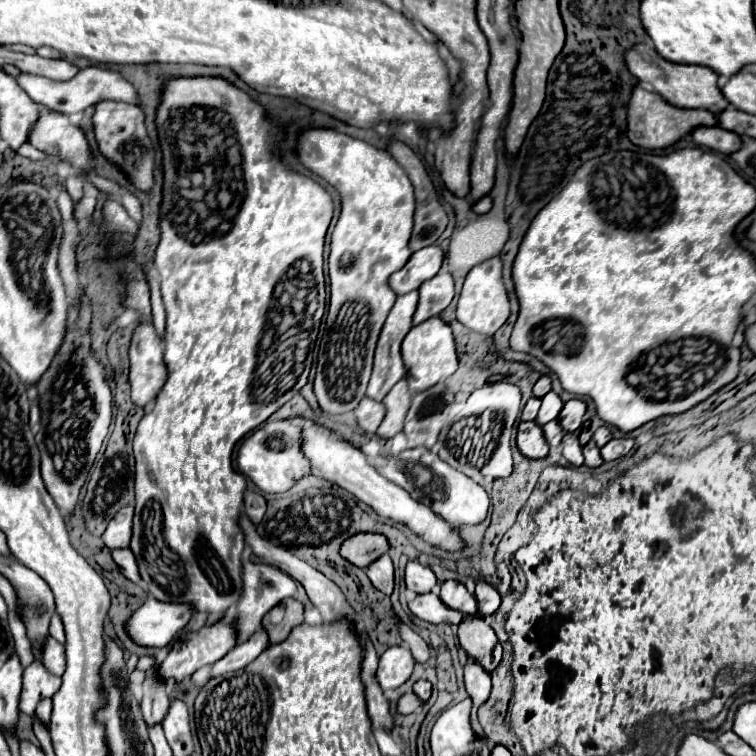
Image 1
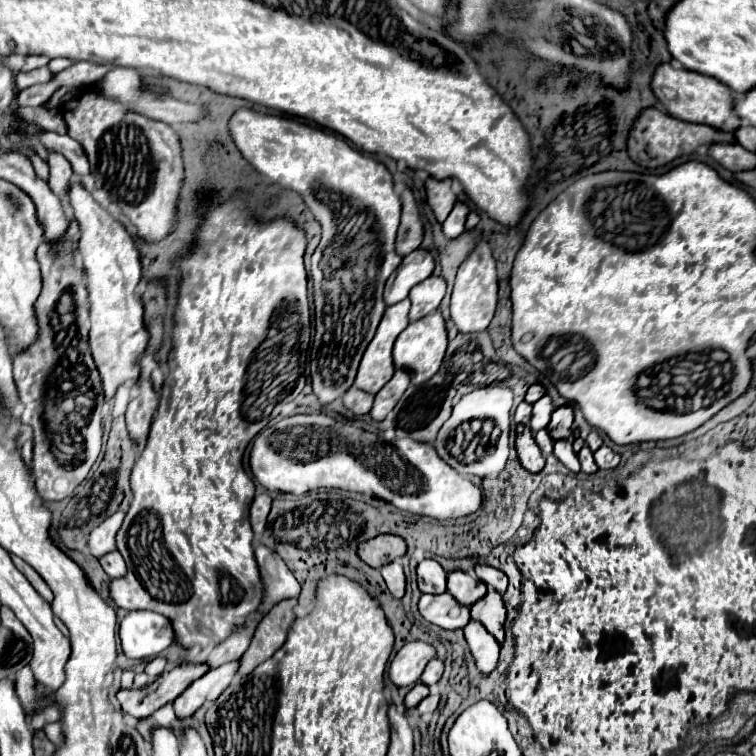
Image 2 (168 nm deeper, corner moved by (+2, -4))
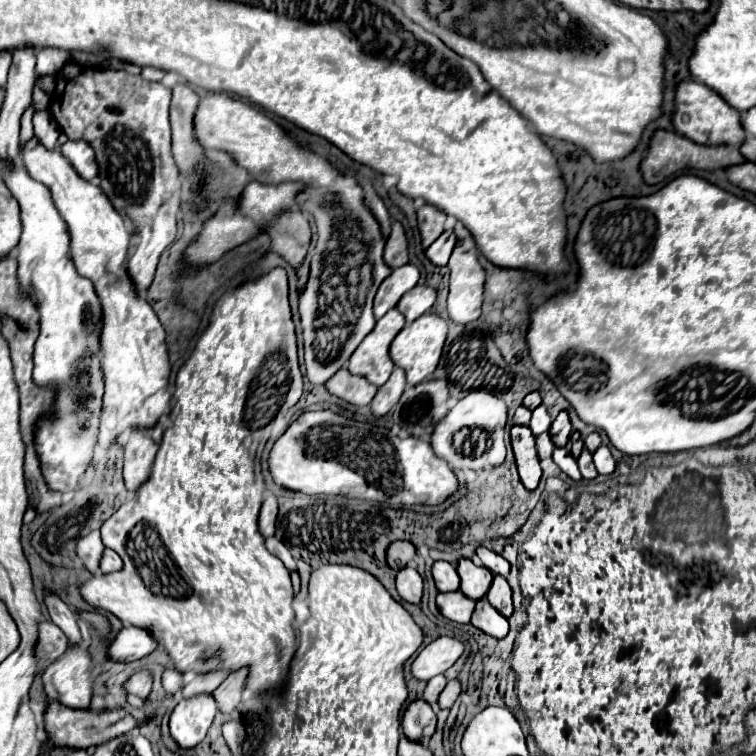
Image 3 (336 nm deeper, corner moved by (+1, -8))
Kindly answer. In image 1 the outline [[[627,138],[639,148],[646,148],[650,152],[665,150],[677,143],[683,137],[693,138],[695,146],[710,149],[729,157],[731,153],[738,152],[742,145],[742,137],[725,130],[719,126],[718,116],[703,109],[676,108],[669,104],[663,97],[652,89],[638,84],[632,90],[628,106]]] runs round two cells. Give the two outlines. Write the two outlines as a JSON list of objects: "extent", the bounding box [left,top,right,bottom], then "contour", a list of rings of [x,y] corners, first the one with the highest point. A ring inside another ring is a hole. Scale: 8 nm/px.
[{"extent":[627,84,718,152],"contour":[[[638,84],[632,90],[628,106],[627,138],[639,148],[646,148],[650,152],[665,150],[677,143],[683,137],[691,136],[693,130],[699,126],[718,126],[718,116],[703,109],[676,108],[652,89]]]},{"extent":[690,126,742,157],"contour":[[[699,126],[693,130],[690,139],[698,147],[710,149],[729,157],[731,153],[738,152],[742,145],[742,137],[718,126]]]}]

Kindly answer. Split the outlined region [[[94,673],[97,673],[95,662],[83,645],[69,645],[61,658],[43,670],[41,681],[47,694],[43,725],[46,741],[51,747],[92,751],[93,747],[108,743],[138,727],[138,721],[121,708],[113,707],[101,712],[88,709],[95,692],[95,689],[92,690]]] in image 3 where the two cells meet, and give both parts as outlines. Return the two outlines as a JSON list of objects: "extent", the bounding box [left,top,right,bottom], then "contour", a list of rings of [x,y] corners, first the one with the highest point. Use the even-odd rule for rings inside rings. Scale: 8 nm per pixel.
[{"extent":[41,645,95,710],"contour":[[[69,645],[67,652],[46,667],[41,674],[41,681],[47,699],[75,710],[90,708],[95,662],[83,645]]]},{"extent":[43,699,138,751],"contour":[[[47,699],[46,710],[43,713],[44,730],[46,730],[46,741],[51,747],[92,751],[93,747],[108,743],[120,735],[125,735],[131,729],[138,727],[138,721],[129,712],[121,708],[113,707],[105,711],[75,710],[67,708],[56,700]]]}]

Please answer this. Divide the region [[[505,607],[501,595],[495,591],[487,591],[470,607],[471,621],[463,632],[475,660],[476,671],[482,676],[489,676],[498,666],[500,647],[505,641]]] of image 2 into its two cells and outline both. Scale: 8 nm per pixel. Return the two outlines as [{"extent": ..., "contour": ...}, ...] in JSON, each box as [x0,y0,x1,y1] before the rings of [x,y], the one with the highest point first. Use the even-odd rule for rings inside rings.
[{"extent":[470,591,506,647],"contour":[[[487,591],[487,594],[470,607],[471,620],[477,621],[485,627],[486,632],[497,640],[499,647],[504,644],[504,623],[506,622],[506,606],[501,595],[495,591]]]},{"extent":[463,620,500,676],"contour":[[[473,620],[469,621],[463,632],[471,656],[475,660],[476,671],[482,676],[489,676],[498,666],[500,647],[497,640],[486,632],[482,624]]]}]

